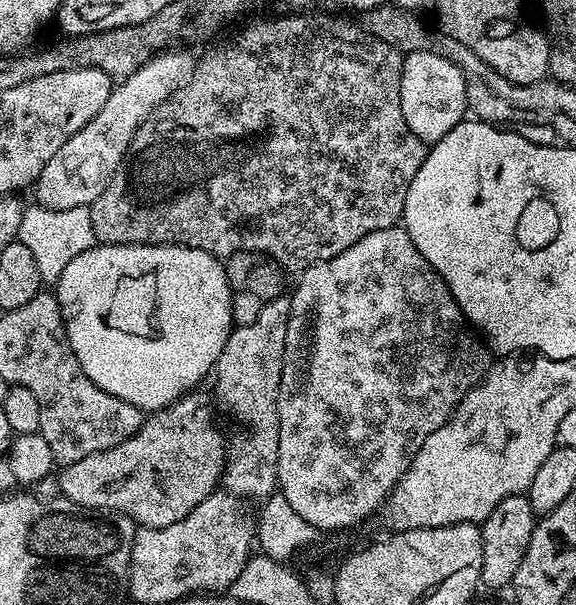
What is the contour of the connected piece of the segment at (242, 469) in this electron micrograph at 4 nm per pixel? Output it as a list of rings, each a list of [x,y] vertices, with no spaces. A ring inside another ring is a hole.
[[[280,296],[278,298],[273,298],[267,301],[264,301],[263,307],[261,308],[261,312],[257,315],[257,320],[253,320],[253,324],[245,324],[244,326],[235,326],[234,329],[232,329],[230,336],[225,340],[225,348],[221,352],[221,356],[217,361],[215,361],[215,369],[213,371],[213,379],[215,378],[215,390],[214,393],[217,395],[219,393],[219,398],[221,401],[223,401],[223,406],[225,409],[228,410],[229,413],[232,414],[233,417],[236,418],[237,421],[240,422],[241,425],[247,426],[247,431],[243,434],[243,439],[240,440],[239,443],[236,444],[236,446],[232,445],[230,447],[229,453],[227,455],[227,460],[223,464],[223,477],[221,479],[222,485],[226,487],[230,493],[238,496],[240,499],[246,500],[246,498],[259,498],[258,500],[266,500],[268,497],[270,497],[271,494],[276,493],[277,490],[277,475],[279,473],[279,413],[277,412],[277,400],[279,399],[279,385],[281,384],[281,372],[283,371],[283,353],[285,352],[285,336],[287,335],[287,329],[289,328],[289,316],[291,315],[291,299],[287,296]]]

